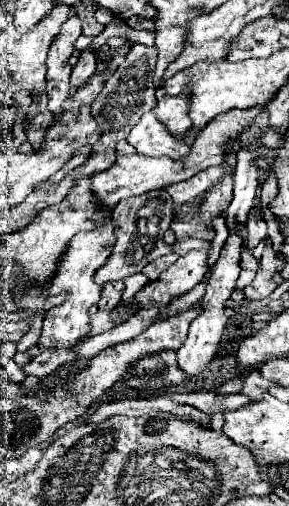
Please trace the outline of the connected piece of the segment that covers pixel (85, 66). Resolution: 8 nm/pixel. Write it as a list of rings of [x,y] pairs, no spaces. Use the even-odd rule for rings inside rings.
[[[92,46],[80,50],[80,58],[78,58],[78,64],[74,66],[72,70],[72,76],[70,76],[70,82],[74,88],[82,86],[88,82],[88,78],[94,74],[96,70],[96,50]]]

